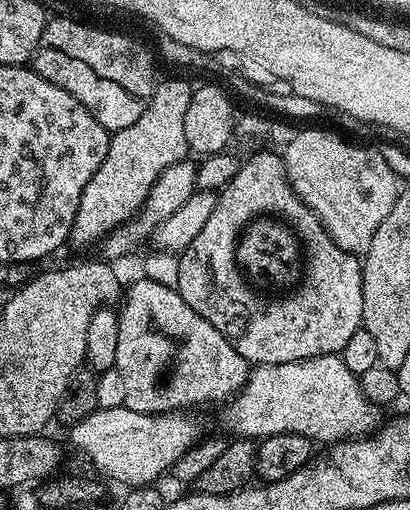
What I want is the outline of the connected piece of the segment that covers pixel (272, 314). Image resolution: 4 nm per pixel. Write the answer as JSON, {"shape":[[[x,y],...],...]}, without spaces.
{"shape":[[[268,174],[268,190],[260,190],[260,194],[248,194],[244,182],[234,176],[230,180],[232,190],[219,191],[210,220],[194,236],[194,244],[179,255],[175,289],[180,291],[182,300],[209,321],[248,363],[256,366],[339,354],[364,321],[361,259],[334,244],[318,216],[294,193],[292,185],[284,186],[287,175],[276,174],[276,182],[272,182],[272,174]]]}

